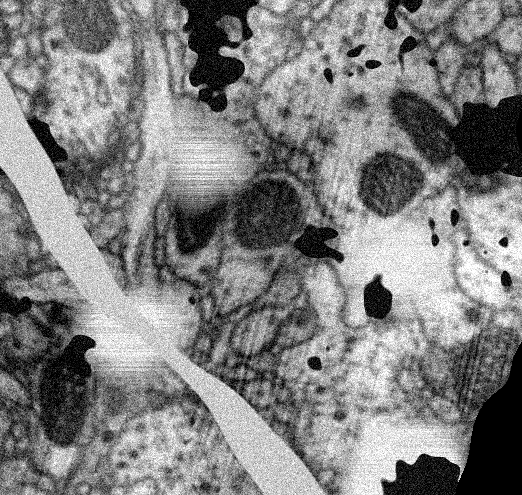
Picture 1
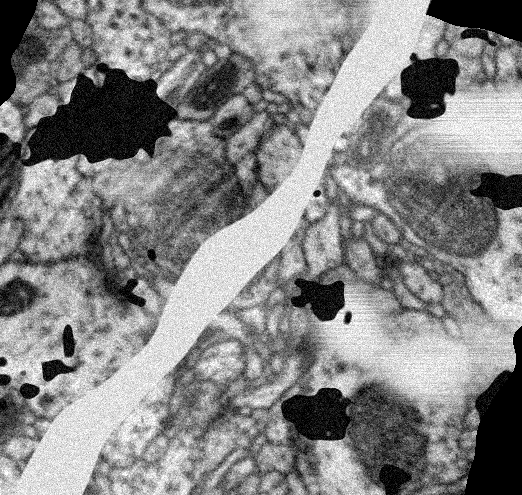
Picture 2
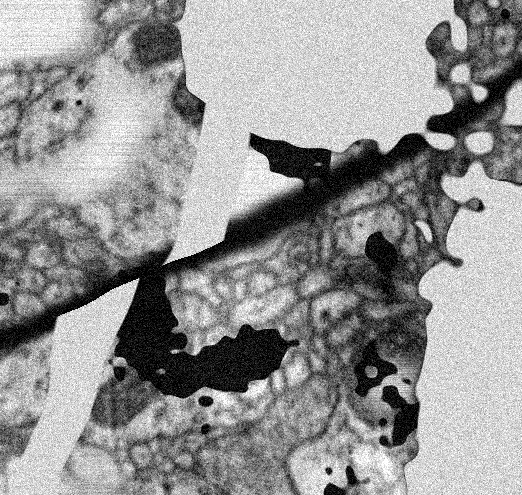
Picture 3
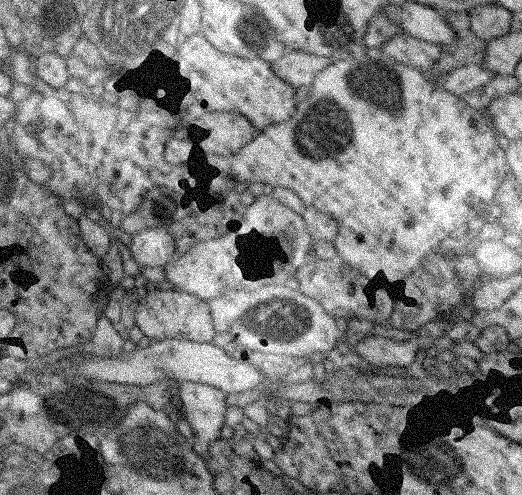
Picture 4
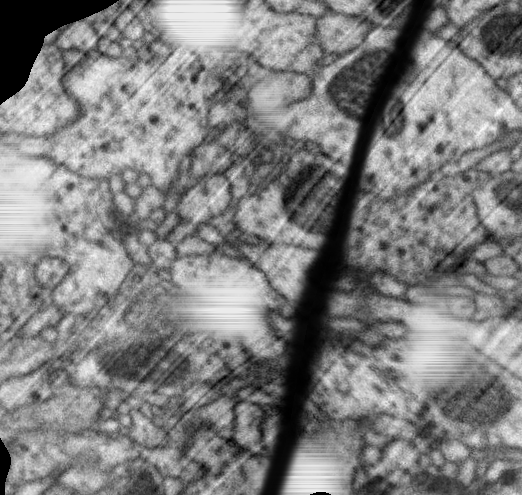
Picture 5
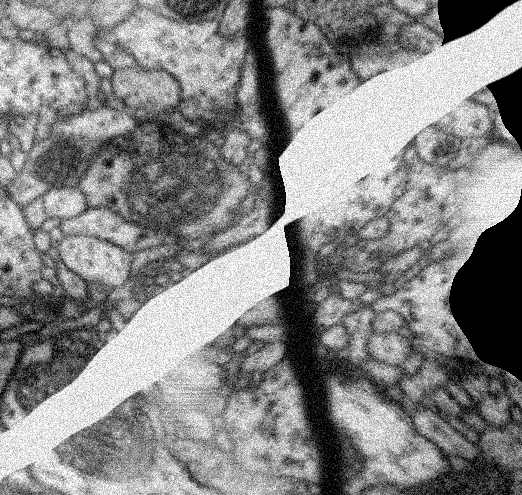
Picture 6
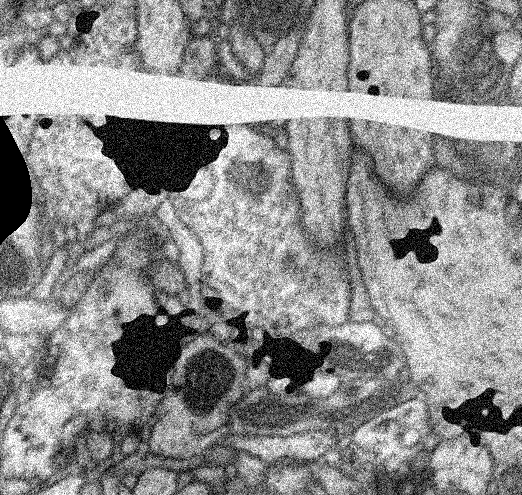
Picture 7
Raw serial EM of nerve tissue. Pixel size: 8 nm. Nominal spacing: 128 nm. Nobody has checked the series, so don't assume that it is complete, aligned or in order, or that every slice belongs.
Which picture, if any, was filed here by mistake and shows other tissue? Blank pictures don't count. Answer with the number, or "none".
7

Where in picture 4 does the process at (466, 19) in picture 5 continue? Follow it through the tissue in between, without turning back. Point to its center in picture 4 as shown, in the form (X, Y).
(501, 56)

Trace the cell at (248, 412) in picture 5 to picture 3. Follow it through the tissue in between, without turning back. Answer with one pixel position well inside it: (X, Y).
(324, 309)

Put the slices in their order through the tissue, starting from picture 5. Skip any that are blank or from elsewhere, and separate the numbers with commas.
5, 1, 4, 3, 6, 2

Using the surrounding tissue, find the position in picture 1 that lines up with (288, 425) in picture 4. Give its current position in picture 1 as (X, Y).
(98, 185)

